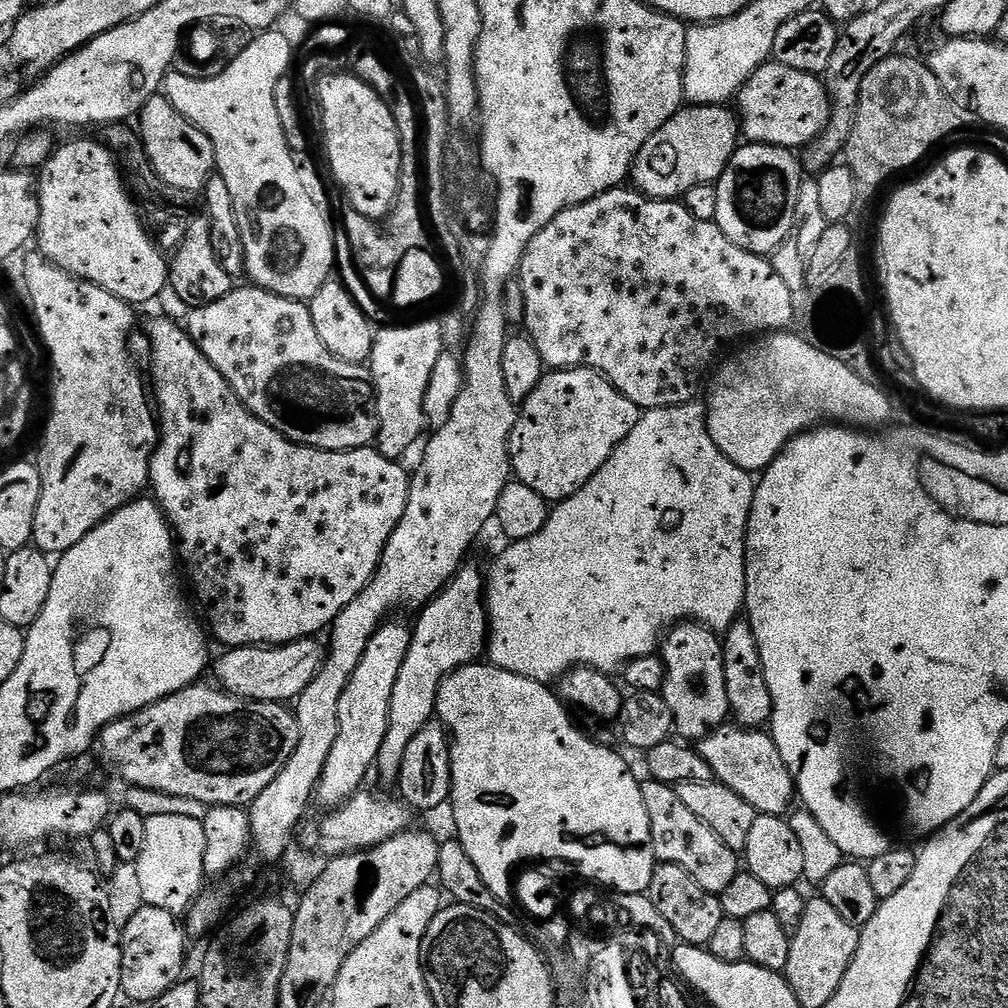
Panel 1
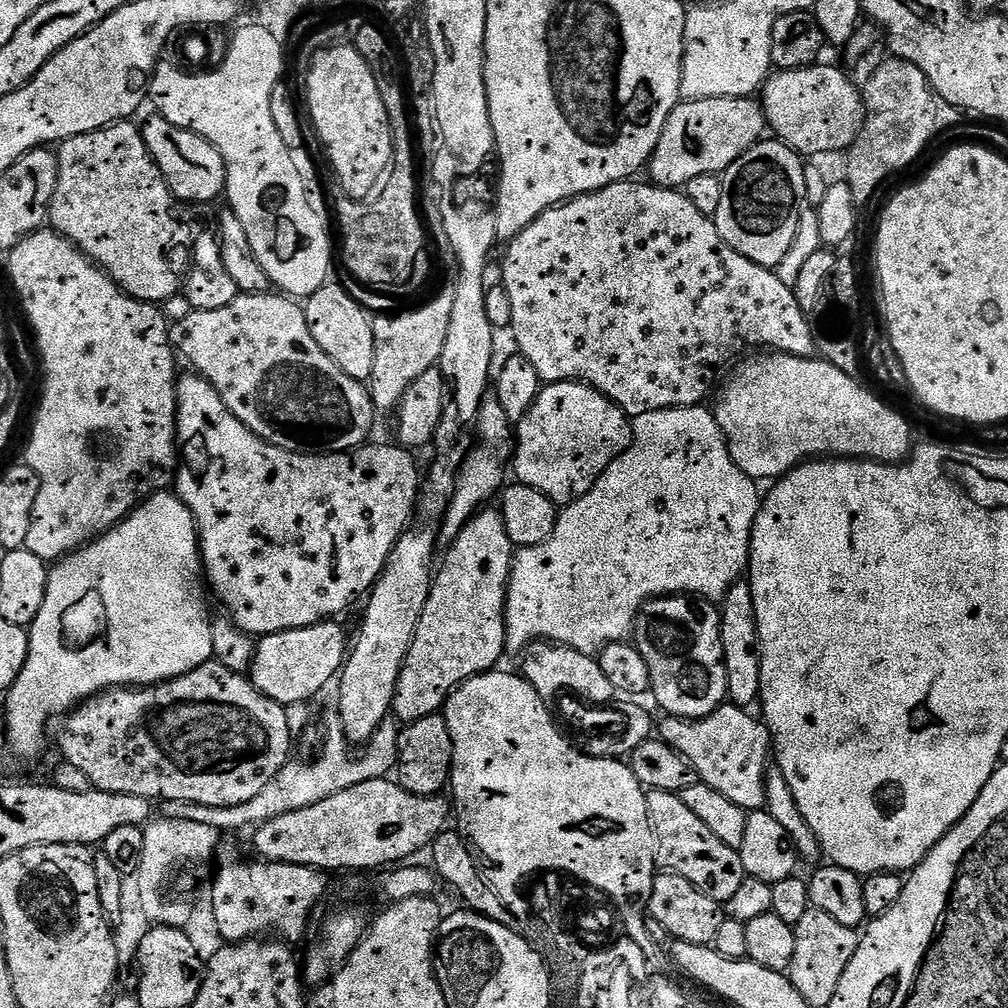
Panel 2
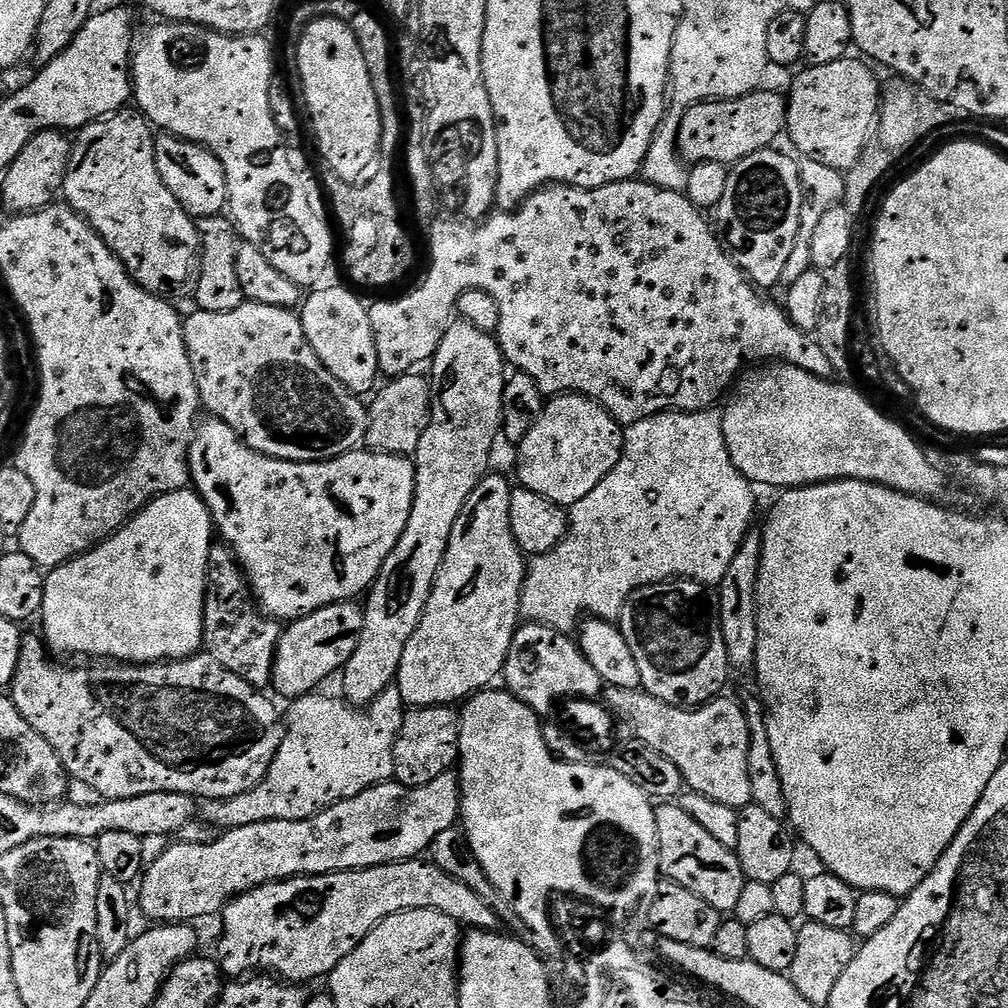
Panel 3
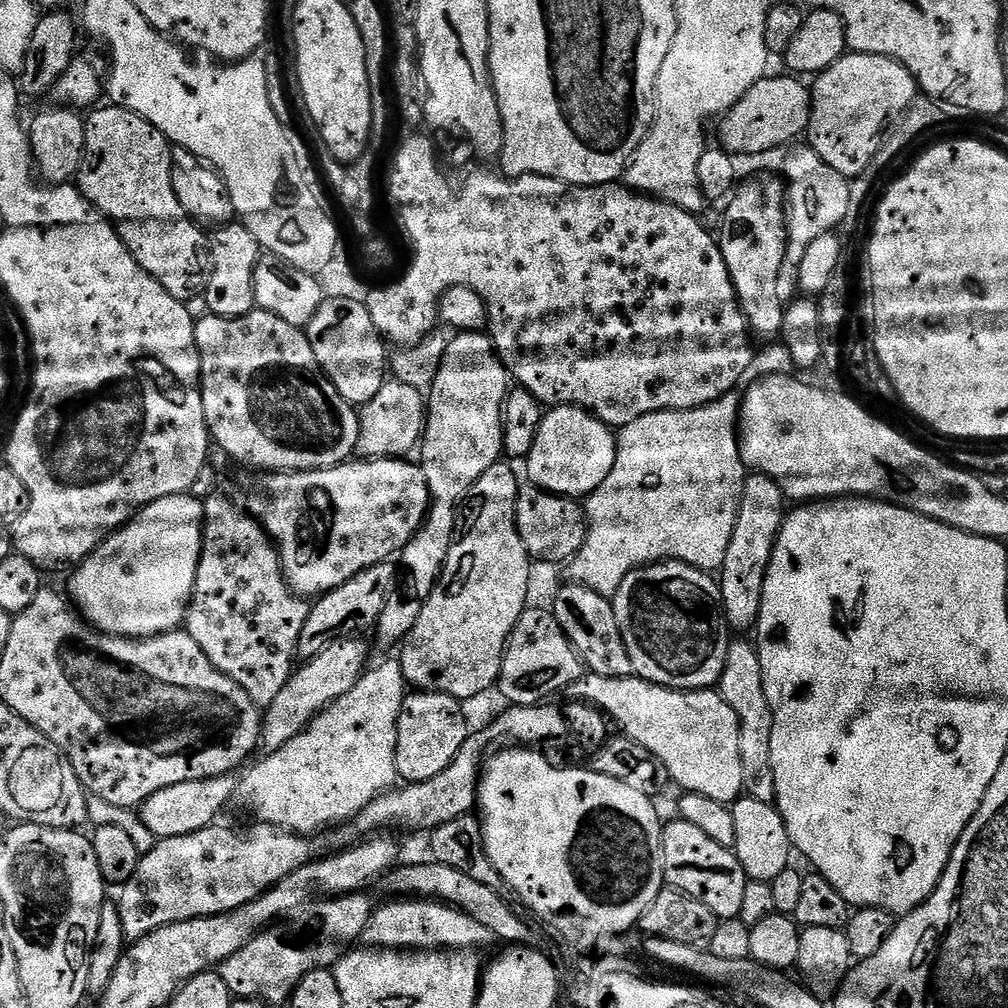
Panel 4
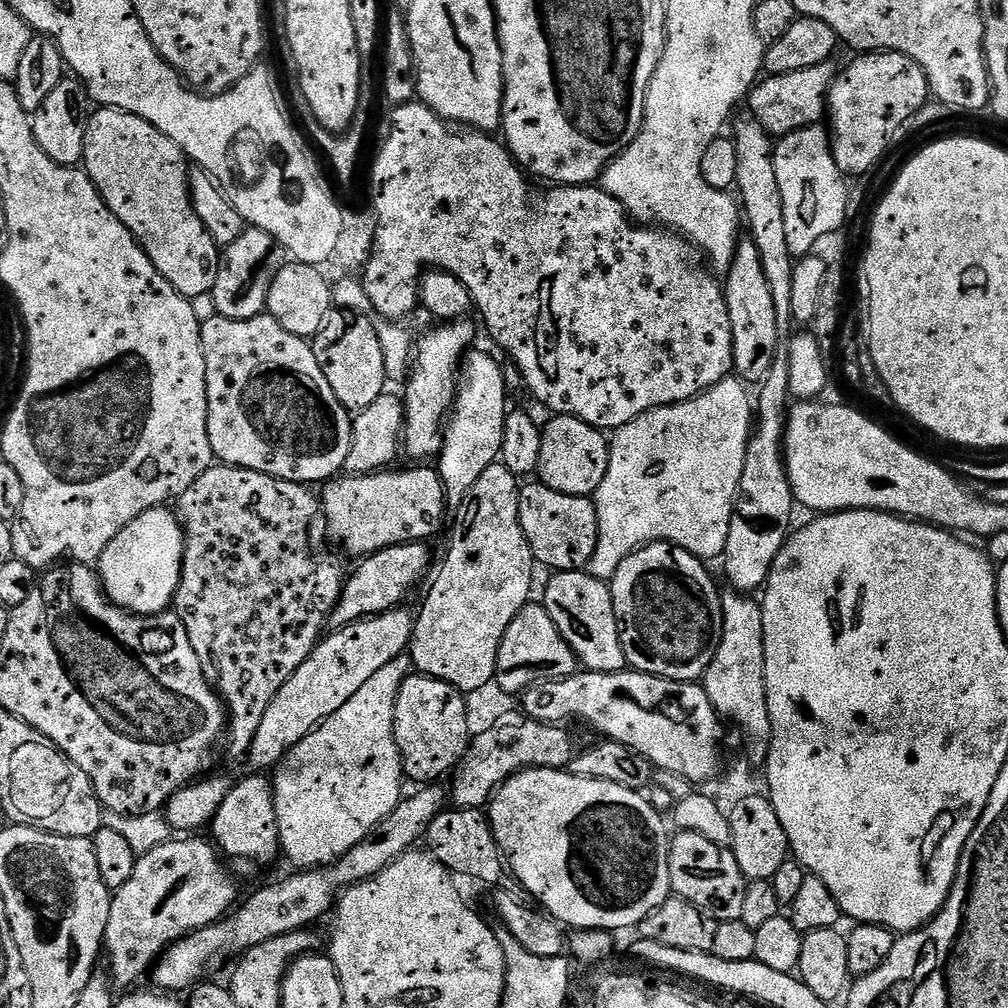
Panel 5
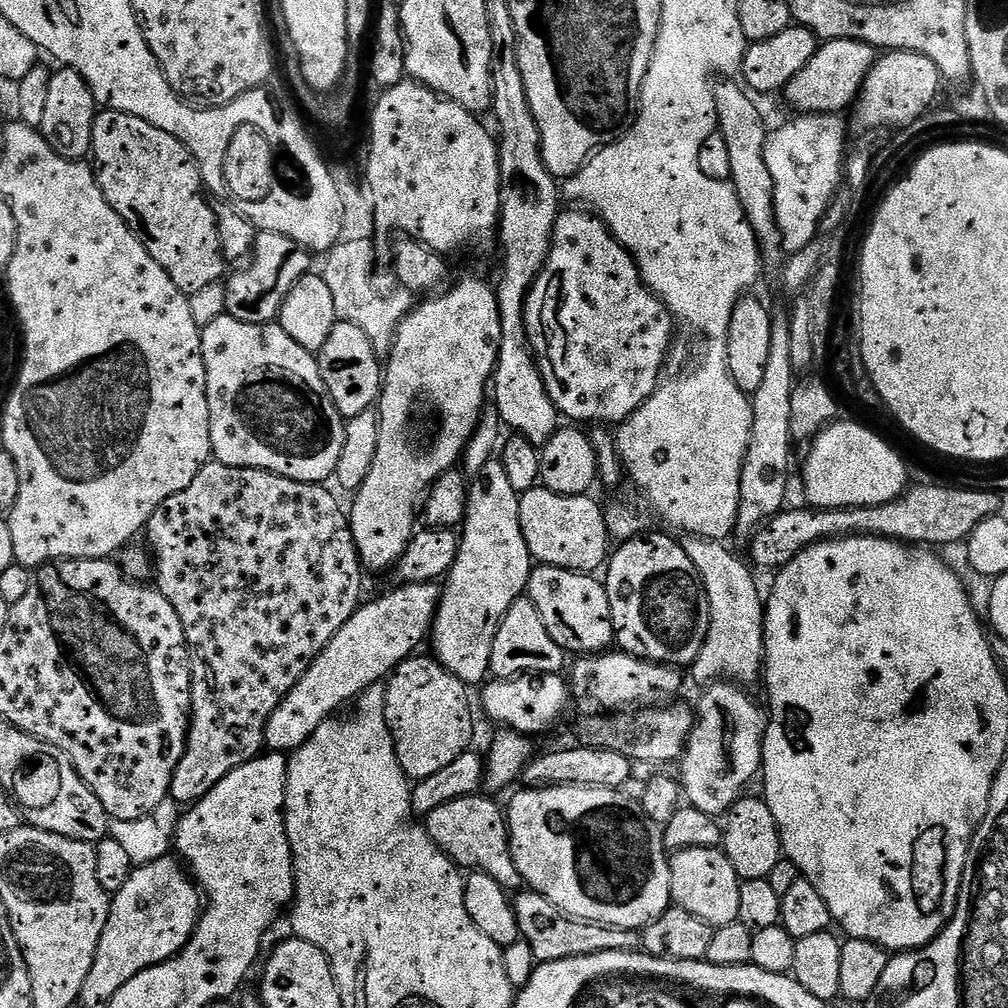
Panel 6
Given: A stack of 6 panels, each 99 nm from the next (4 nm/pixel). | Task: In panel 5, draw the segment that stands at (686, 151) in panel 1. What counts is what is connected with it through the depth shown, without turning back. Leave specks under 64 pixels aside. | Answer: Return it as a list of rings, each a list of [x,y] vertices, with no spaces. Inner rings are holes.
[[[829,62],[810,66],[810,70],[794,70],[794,74],[765,75],[748,100],[756,123],[761,124],[765,132],[773,138],[788,136],[791,132],[819,125],[825,119],[828,92],[838,75],[838,68],[834,65],[835,63]]]

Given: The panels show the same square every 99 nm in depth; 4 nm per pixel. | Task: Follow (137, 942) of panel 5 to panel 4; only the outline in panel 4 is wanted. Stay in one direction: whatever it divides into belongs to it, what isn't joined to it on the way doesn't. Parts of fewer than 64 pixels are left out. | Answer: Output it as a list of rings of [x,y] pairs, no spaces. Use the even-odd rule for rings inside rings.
[[[273,824],[253,825],[249,832],[213,826],[182,838],[157,839],[153,849],[141,855],[134,878],[119,889],[125,937],[135,942],[174,922],[238,910],[238,906],[246,906],[317,855],[307,836],[298,836]]]

